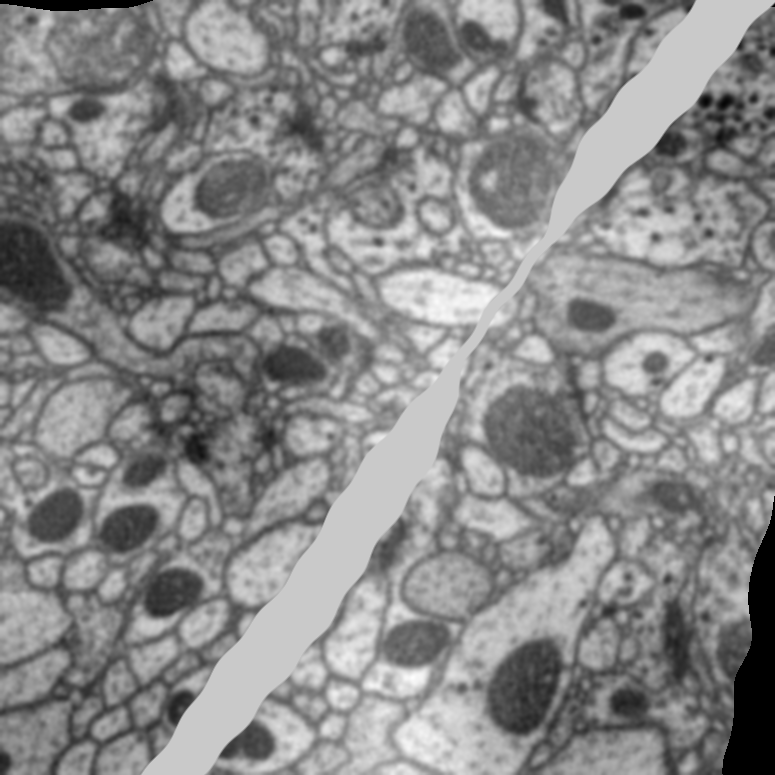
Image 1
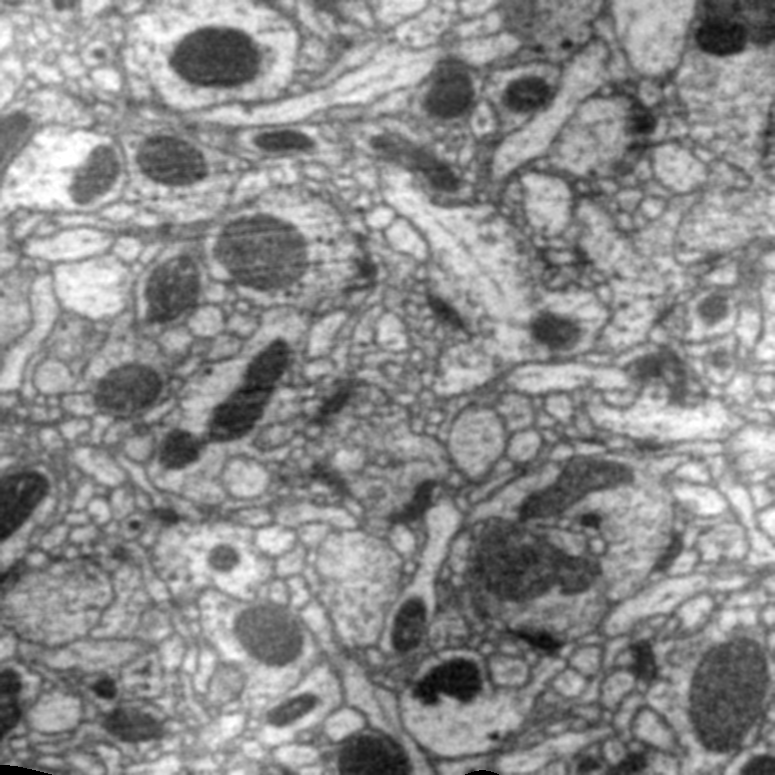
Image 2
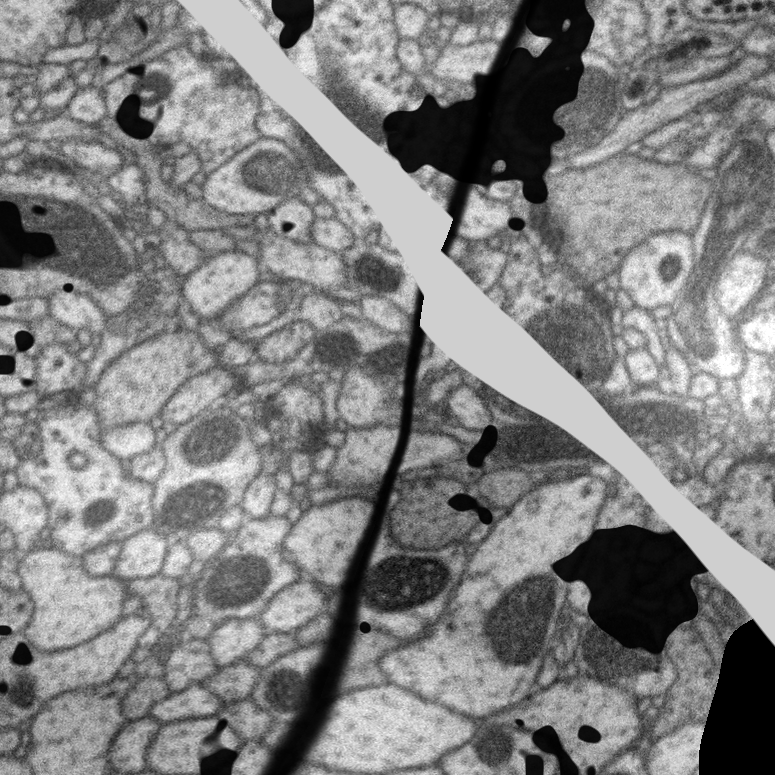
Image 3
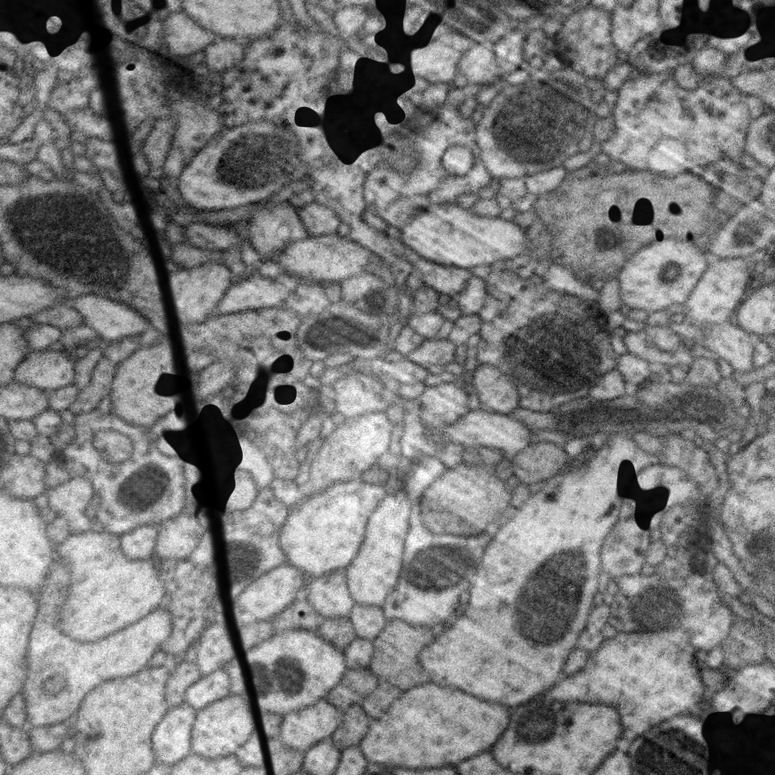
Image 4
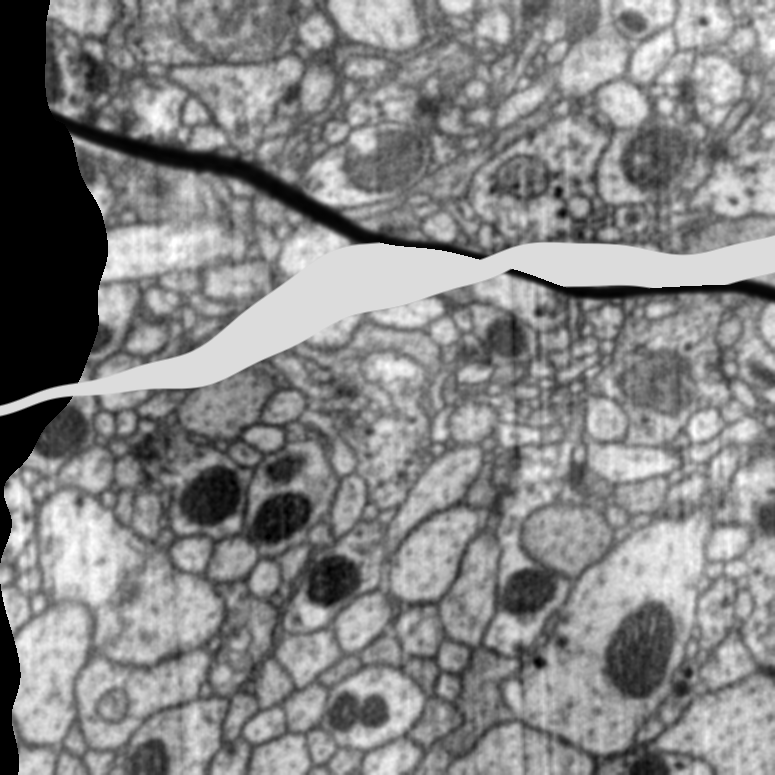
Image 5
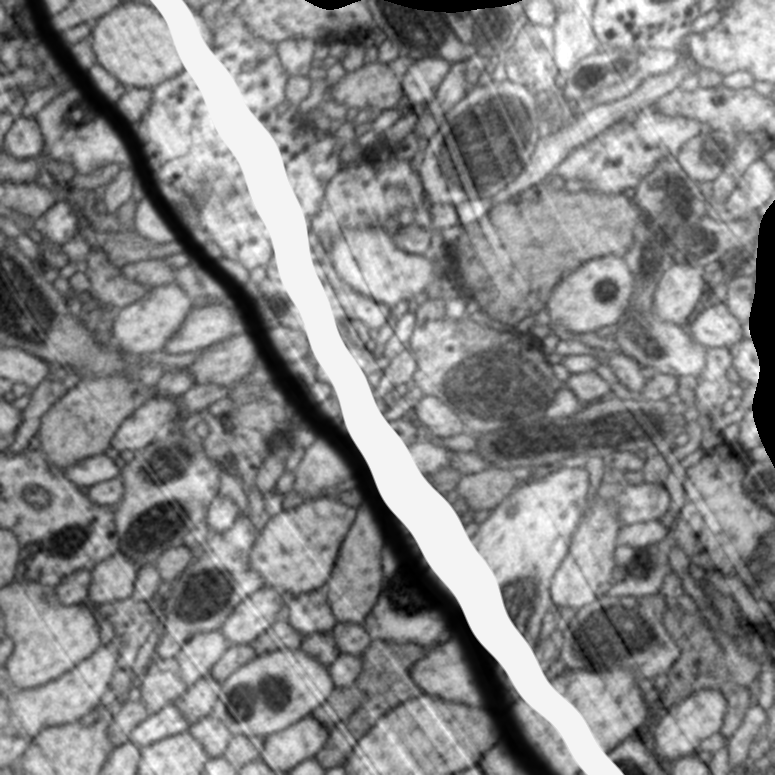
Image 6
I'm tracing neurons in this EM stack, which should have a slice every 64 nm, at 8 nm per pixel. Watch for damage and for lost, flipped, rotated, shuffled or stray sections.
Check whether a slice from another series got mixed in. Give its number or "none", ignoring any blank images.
2

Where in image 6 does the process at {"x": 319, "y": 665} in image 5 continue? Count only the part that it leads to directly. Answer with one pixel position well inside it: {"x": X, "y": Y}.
{"x": 203, "y": 650}

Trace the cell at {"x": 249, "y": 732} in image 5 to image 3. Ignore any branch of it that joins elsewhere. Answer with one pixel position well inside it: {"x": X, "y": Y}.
{"x": 194, "y": 702}

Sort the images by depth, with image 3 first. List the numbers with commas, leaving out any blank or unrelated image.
3, 6, 4, 1, 5

